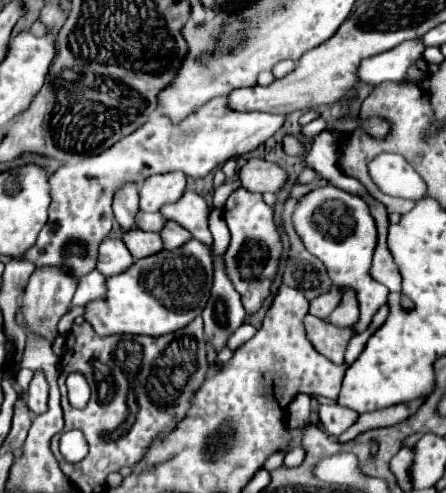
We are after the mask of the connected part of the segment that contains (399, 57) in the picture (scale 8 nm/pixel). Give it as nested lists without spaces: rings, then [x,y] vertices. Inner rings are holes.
[[[408,39],[402,45],[382,53],[374,55],[366,61],[362,61],[360,67],[360,83],[378,85],[384,81],[402,81],[408,75],[408,69],[422,57],[426,45],[422,39]]]

